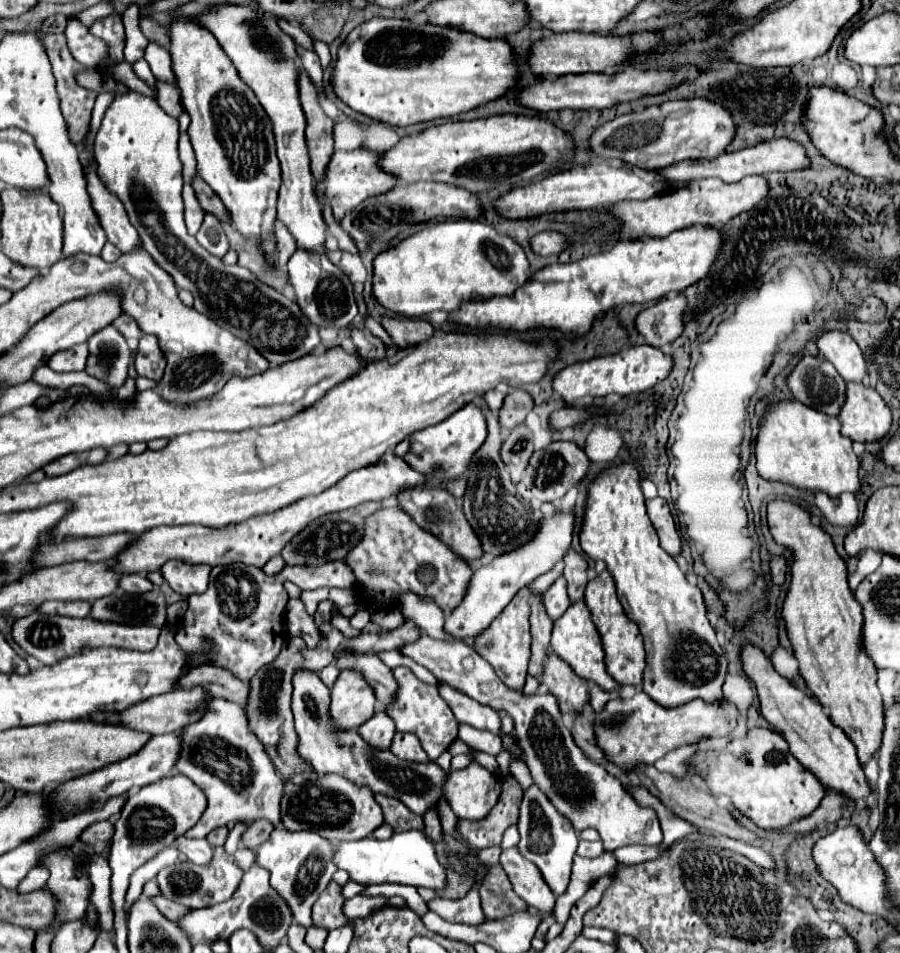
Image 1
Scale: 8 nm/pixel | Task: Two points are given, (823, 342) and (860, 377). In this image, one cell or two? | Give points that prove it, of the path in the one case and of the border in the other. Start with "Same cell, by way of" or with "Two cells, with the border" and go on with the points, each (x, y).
Same cell, by way of (843, 358)

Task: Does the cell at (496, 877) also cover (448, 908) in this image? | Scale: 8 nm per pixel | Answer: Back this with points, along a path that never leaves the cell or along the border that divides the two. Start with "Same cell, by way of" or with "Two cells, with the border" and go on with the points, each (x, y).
Two cells, with the border (479, 889), (479, 896), (481, 897), (481, 906), (482, 911), (485, 915), (485, 919)

